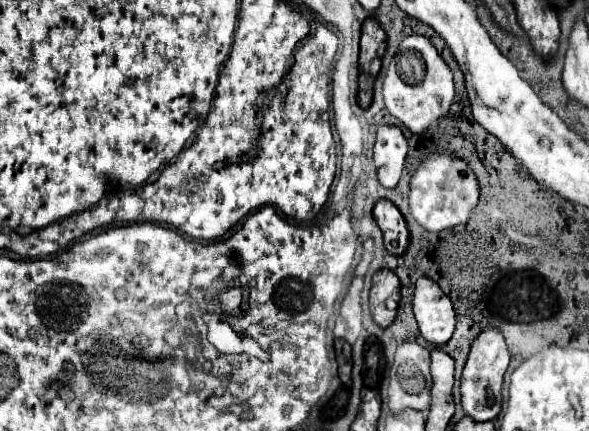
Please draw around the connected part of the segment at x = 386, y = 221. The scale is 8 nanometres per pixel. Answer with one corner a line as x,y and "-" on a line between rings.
379,200
375,204
373,216
383,232
383,240
385,240
385,248
399,252
399,250
407,250
409,246
409,230
405,226
403,214
399,212
399,208
389,202
389,200

